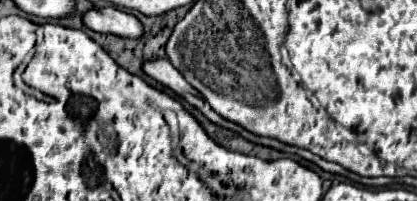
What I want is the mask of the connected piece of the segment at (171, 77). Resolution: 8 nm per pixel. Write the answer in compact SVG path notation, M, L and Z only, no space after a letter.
M160 58L160 60L146 60L144 64L142 64L142 70L150 76L150 78L154 78L156 82L160 82L162 86L166 86L166 88L170 88L172 92L176 92L178 96L182 96L188 104L192 104L194 108L198 108L212 124L216 124L216 126L222 126L222 128L228 128L228 130L232 130L232 132L236 132L236 134L240 134L242 138L246 138L248 142L254 142L254 144L260 144L260 146L268 146L268 148L274 148L274 150L280 150L280 152L286 152L286 154L298 154L298 156L302 156L302 158L306 158L306 160L310 160L310 162L314 162L316 166L320 166L322 170L326 170L326 172L334 172L334 174L342 174L342 176L346 176L348 180L352 180L352 182L362 182L364 178L362 176L358 176L358 174L354 174L354 172L350 172L350 170L346 170L346 168L342 168L340 164L334 164L334 162L328 162L328 160L322 160L320 156L316 156L316 154L312 154L312 152L308 152L308 150L302 150L302 148L294 148L294 146L288 146L288 144L282 144L282 142L278 142L278 140L272 140L272 138L262 138L262 136L256 136L256 134L252 134L252 132L248 132L248 130L244 130L242 126L238 126L238 124L234 124L234 122L228 122L228 120L224 120L224 118L220 118L212 108L210 108L210 104L198 94L198 90L194 90L186 80L184 80L184 76L170 64L170 60L168 58Z

